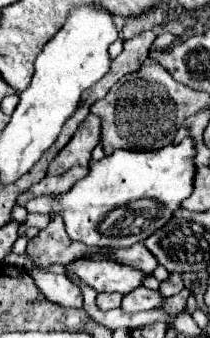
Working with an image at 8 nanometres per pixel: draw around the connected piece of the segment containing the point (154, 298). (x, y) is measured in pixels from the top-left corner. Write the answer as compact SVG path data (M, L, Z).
M141 286L123 296L121 310L123 312L143 312L143 310L159 308L163 302L165 302L165 298L157 290L149 290L149 288Z

